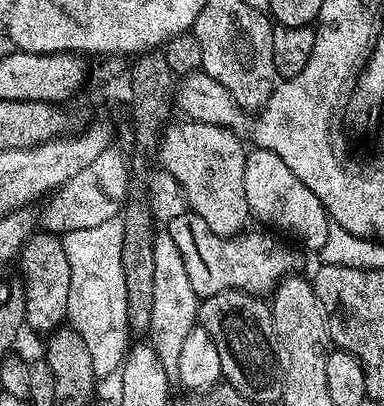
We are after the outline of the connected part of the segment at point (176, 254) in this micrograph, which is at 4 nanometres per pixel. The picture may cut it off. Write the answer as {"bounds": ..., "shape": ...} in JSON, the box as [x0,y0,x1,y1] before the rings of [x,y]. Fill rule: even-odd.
{"bounds":[149,233,200,376],"shape":[[[156,233],[153,244],[153,316],[149,345],[157,352],[168,376],[175,376],[177,372],[182,342],[197,324],[200,301],[199,295],[193,292],[193,284],[189,284],[189,272],[185,272],[185,260],[181,260],[181,248],[173,244],[170,233]]]}

